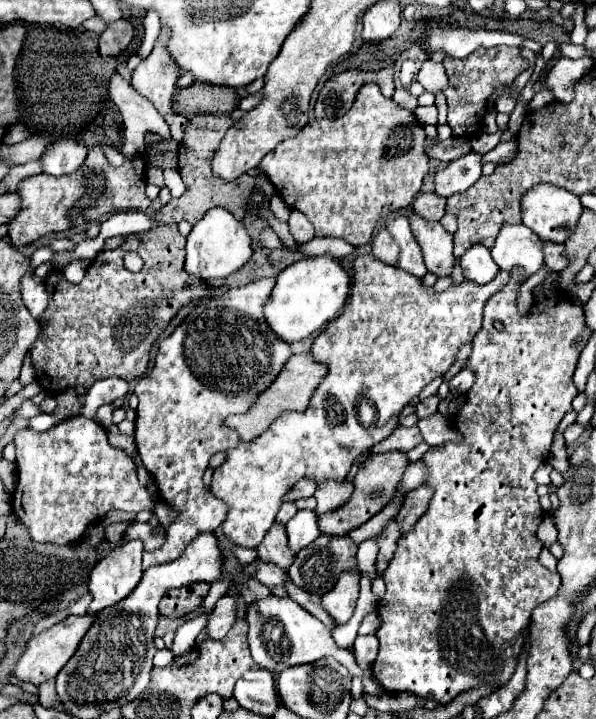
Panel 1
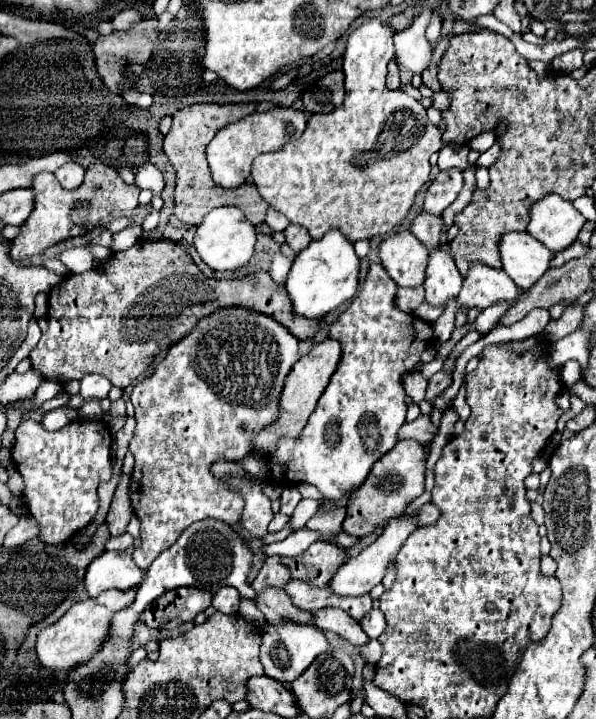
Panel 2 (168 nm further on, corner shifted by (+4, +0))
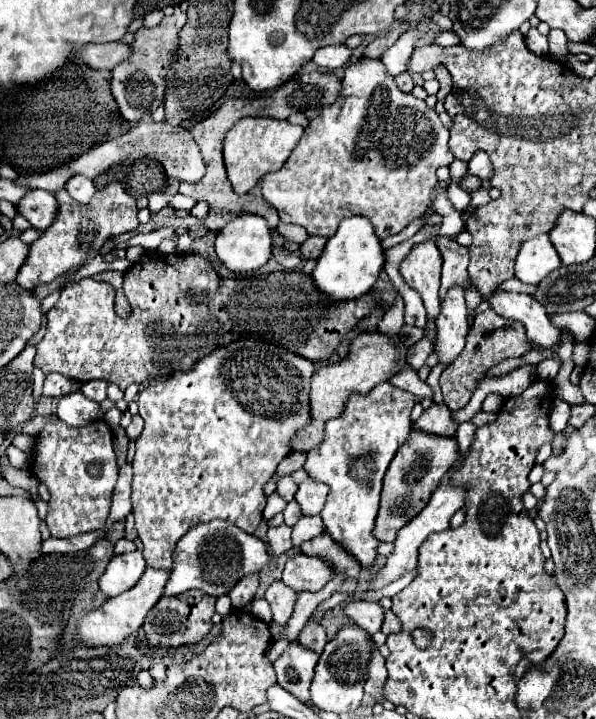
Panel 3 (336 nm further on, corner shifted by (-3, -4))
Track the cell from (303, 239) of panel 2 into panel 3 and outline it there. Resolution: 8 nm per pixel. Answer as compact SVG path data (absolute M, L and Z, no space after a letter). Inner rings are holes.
M307 237L307 241L301 245L299 251L301 251L303 259L319 259L325 243L327 243L327 239L323 239L323 237Z

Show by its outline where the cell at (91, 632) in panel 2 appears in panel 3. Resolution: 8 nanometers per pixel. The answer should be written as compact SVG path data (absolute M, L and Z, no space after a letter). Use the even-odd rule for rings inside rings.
M147 567L147 571L143 573L143 579L139 579L137 587L131 587L131 591L125 591L123 595L107 599L101 607L87 613L81 619L81 623L77 625L75 639L85 643L87 647L101 647L101 645L113 647L113 645L121 643L125 637L129 637L131 633L135 633L143 625L145 615L161 599L163 587L167 585L167 579L169 579L169 571L159 571L155 567Z

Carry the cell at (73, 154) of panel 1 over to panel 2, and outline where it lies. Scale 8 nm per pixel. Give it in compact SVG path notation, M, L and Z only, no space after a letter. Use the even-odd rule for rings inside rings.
M70 161L70 163L64 163L62 167L58 167L58 169L54 171L54 175L56 175L56 179L60 181L60 185L62 185L64 189L74 189L74 187L78 187L78 185L82 183L82 179L84 179L84 167L78 165L76 161Z

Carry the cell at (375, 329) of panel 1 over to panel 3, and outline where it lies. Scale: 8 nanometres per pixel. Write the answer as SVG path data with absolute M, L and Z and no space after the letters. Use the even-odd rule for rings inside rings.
M379 383L375 391L367 395L353 395L347 411L339 419L331 419L325 425L325 437L323 443L307 453L305 471L317 479L329 485L329 507L321 511L321 517L325 521L325 531L331 535L333 541L337 541L349 555L353 555L363 569L371 567L377 559L377 545L379 539L375 539L375 517L379 511L379 493L383 485L383 475L395 457L397 449L407 441L411 431L411 409L415 405L415 397L403 389L393 387L391 383Z

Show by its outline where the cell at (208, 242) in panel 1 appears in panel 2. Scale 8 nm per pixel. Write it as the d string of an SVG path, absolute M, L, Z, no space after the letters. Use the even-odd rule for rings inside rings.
M236 207L212 209L204 217L202 225L194 235L194 249L212 271L234 271L244 267L254 253L254 243L256 243L256 229Z

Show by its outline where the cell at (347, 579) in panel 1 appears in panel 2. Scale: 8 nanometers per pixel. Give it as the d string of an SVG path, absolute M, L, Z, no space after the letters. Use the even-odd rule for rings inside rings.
M408 517L408 519L394 519L394 521L386 527L384 535L382 535L378 541L374 541L374 543L368 545L360 555L350 557L346 563L342 563L342 565L338 567L338 571L336 571L336 575L332 577L332 581L330 581L328 587L330 587L336 595L340 595L340 597L360 597L360 595L364 595L366 591L370 591L374 585L378 585L378 583L382 581L388 563L394 561L396 551L402 547L402 543L408 539L408 535L410 535L414 529L416 529L416 525L414 525L414 521L412 521L410 517Z

